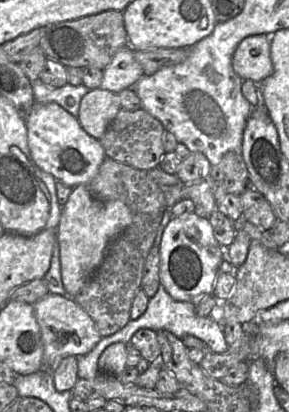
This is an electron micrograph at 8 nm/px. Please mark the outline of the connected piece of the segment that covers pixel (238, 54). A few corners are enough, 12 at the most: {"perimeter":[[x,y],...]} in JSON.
{"perimeter":[[265,34],[244,38],[232,67],[260,84],[273,73]]}

